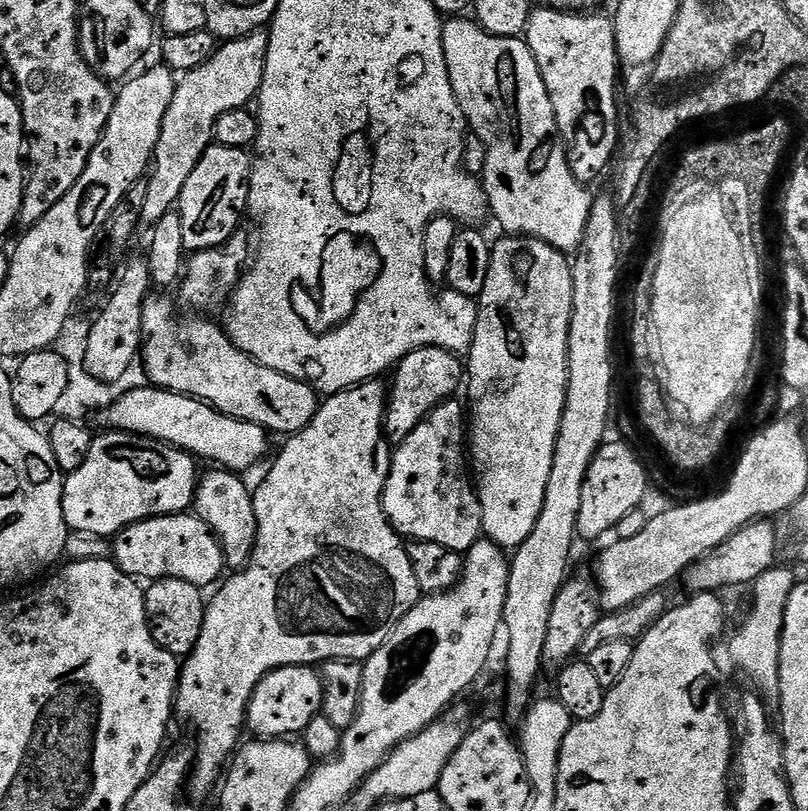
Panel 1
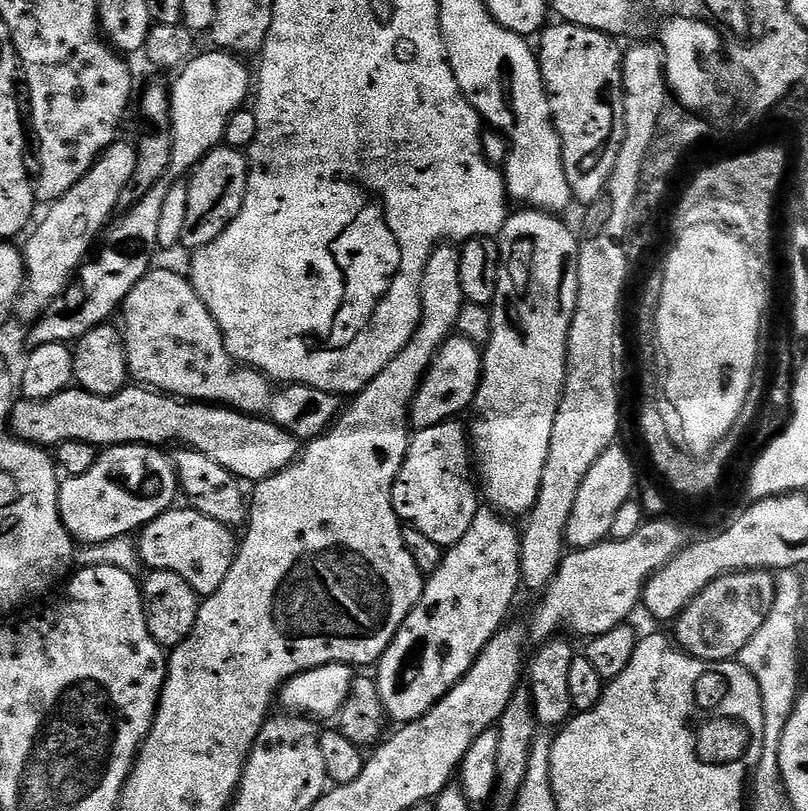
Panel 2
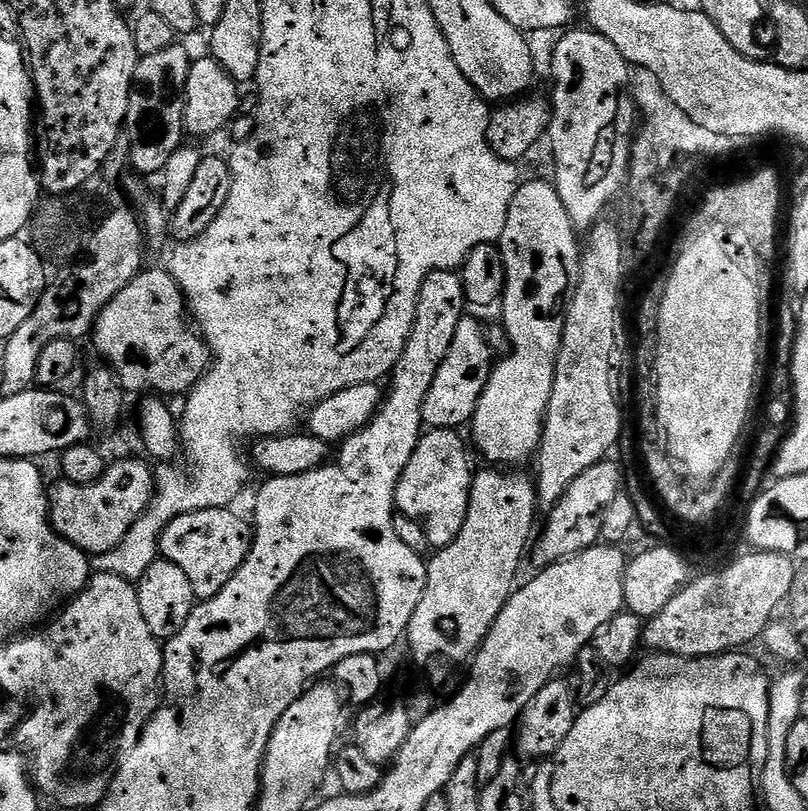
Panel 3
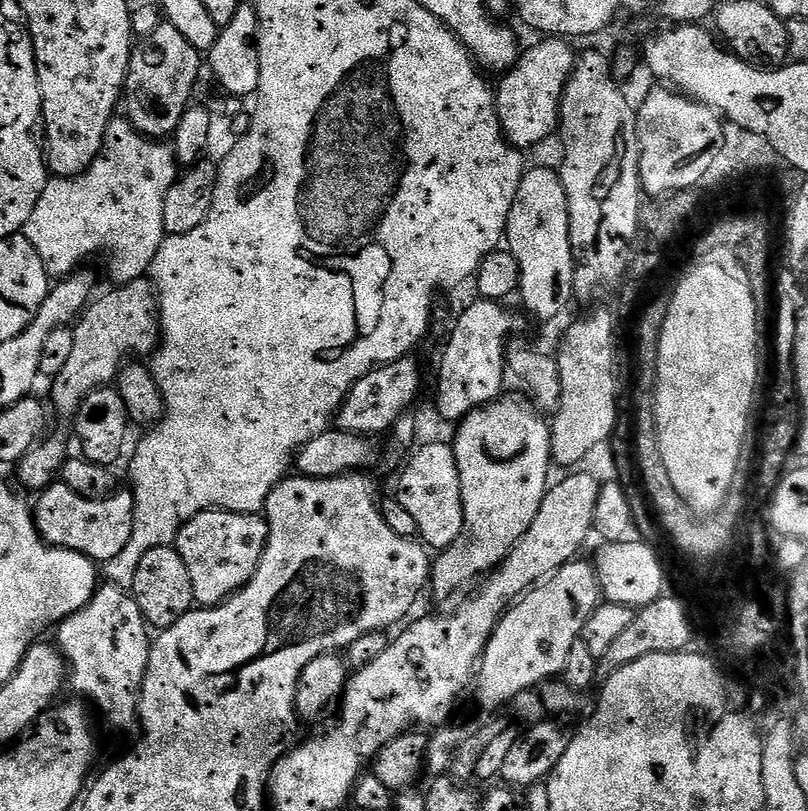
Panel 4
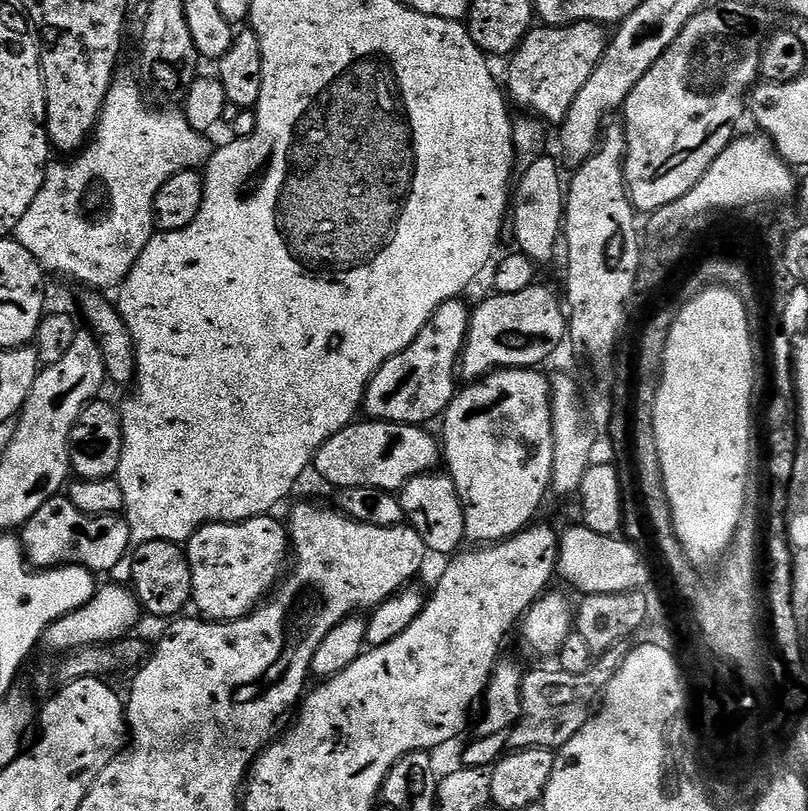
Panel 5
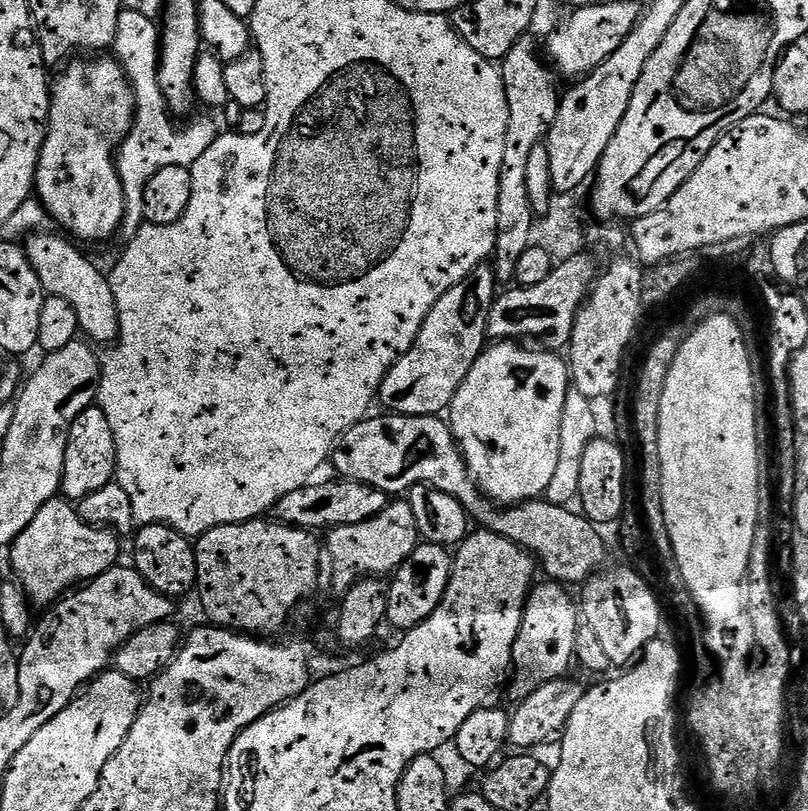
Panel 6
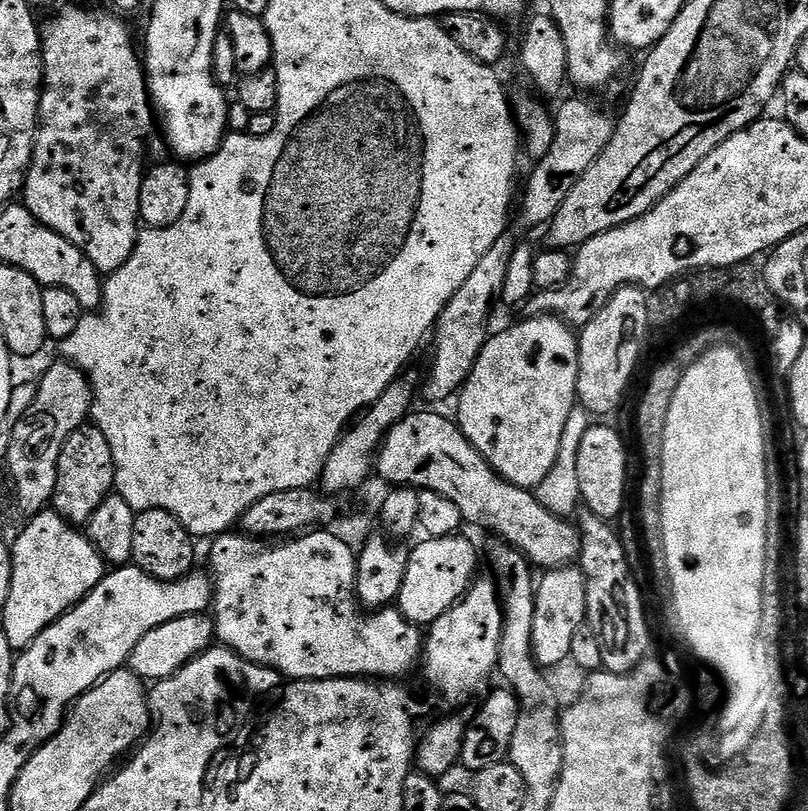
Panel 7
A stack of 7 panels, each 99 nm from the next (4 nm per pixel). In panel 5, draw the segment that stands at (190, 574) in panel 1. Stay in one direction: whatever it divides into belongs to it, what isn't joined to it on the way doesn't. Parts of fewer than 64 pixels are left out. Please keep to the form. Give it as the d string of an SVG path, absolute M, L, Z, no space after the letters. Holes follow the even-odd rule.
M275 515L255 516L249 520L241 520L235 524L213 522L197 528L186 541L188 565L192 571L191 603L201 612L208 622L227 622L240 620L247 616L271 593L278 577L281 575L280 563L290 556L288 529L283 523L275 520Z

